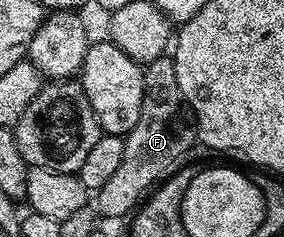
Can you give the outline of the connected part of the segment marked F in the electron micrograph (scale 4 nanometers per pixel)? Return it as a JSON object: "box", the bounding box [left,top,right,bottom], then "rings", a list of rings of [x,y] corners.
{"box":[94,56,194,218],"rings":[[[171,56],[154,59],[149,65],[143,66],[143,71],[142,115],[138,115],[138,123],[134,123],[134,127],[124,137],[122,163],[118,171],[114,171],[114,176],[94,197],[94,205],[101,218],[127,218],[149,196],[153,187],[167,181],[185,164],[194,144],[194,129],[189,118],[188,121],[184,118],[186,102],[182,87],[178,87],[178,75],[174,71]]]}

